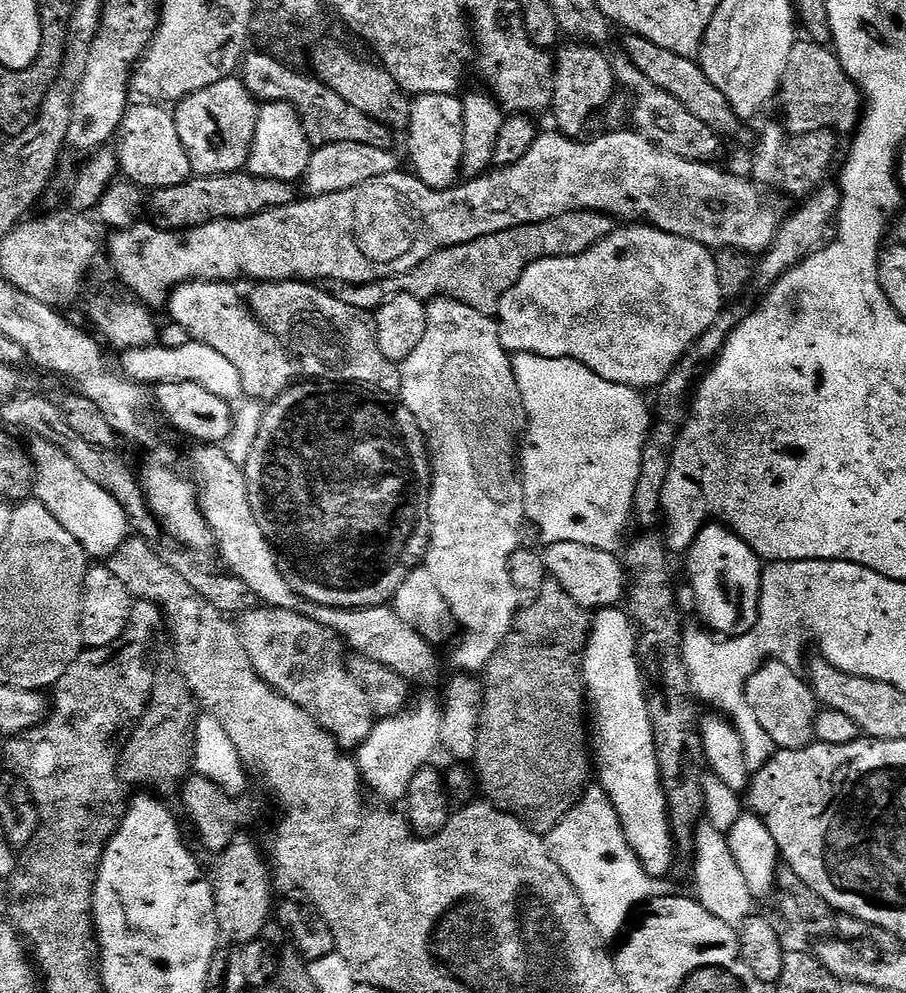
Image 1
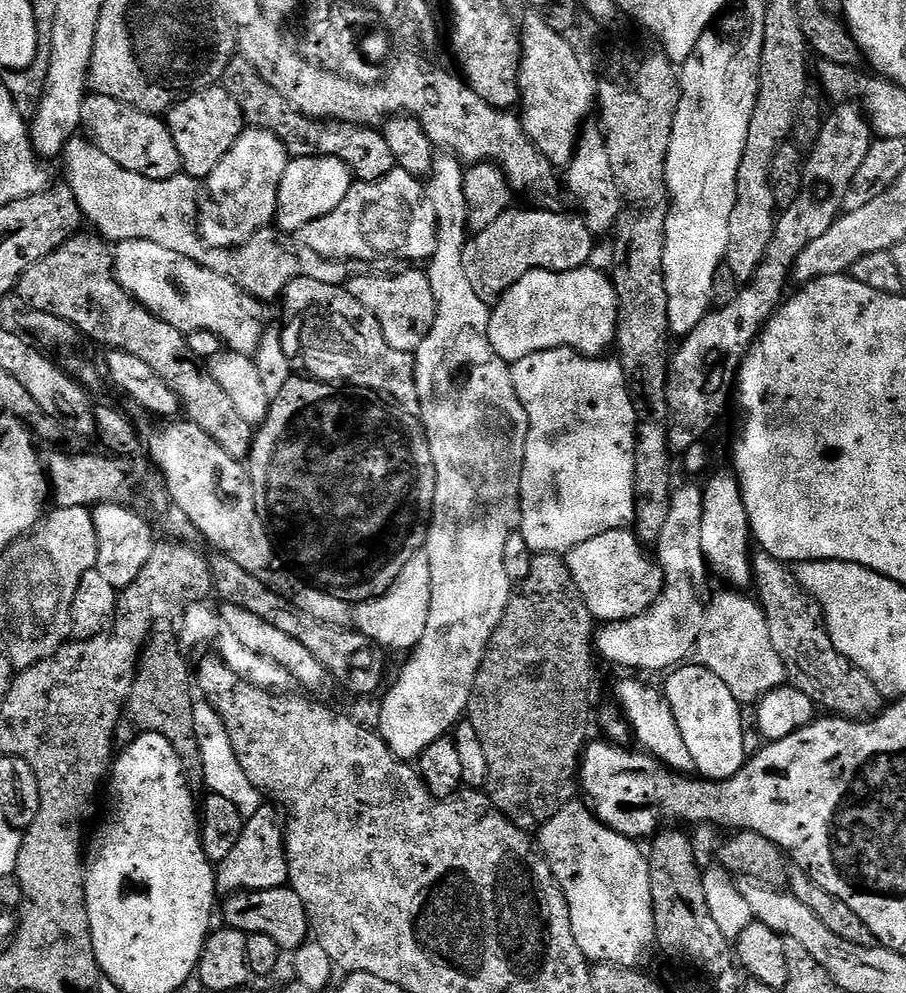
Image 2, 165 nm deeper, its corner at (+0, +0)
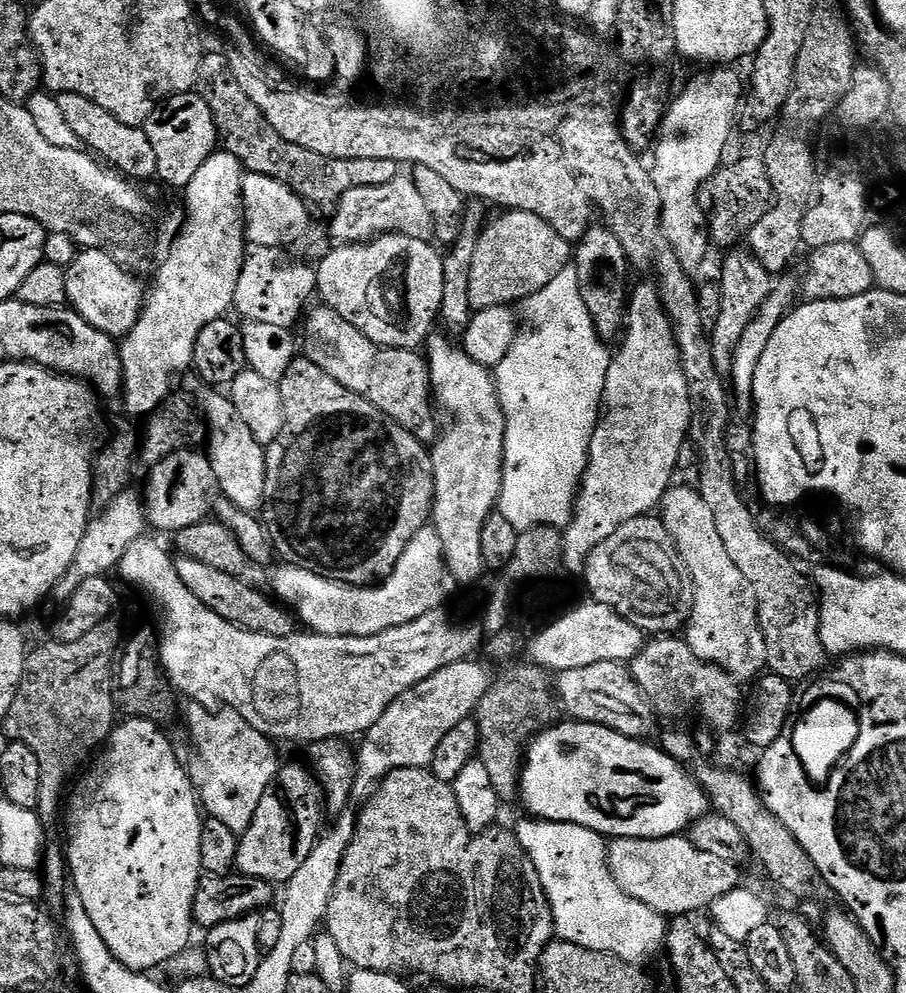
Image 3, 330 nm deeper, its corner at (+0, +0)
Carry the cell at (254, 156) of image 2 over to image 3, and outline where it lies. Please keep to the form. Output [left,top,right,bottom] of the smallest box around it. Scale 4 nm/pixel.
[120,150,246,418]

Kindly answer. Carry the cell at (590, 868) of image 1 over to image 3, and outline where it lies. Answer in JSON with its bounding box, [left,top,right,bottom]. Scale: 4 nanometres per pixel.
[514,818,666,965]

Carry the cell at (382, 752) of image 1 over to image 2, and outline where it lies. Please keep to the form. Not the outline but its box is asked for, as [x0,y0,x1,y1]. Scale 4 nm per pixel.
[378,154,528,762]

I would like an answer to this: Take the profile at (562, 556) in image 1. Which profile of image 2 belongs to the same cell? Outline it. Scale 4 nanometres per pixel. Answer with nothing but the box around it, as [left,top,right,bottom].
[566,528,664,622]

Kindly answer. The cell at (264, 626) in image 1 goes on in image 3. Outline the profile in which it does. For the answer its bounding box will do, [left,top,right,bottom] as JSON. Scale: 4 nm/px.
[176,556,297,636]

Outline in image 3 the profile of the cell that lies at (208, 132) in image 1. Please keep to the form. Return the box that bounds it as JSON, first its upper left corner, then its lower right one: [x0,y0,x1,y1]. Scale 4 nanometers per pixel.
[143,90,218,190]

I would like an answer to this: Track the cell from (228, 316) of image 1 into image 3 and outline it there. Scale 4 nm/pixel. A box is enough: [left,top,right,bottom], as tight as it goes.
[64,248,146,339]

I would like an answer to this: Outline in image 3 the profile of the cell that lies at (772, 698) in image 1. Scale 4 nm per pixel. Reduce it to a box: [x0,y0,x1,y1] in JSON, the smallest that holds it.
[662,486,766,681]

